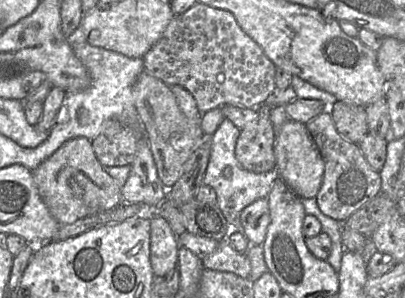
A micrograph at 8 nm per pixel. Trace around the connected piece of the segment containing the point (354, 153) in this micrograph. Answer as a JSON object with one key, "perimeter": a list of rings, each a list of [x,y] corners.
{"perimeter":[[[324,110],[305,125],[324,161],[323,180],[316,196],[317,205],[323,214],[344,223],[381,192],[379,172],[370,167],[358,144],[344,139],[338,133],[329,110]]]}

